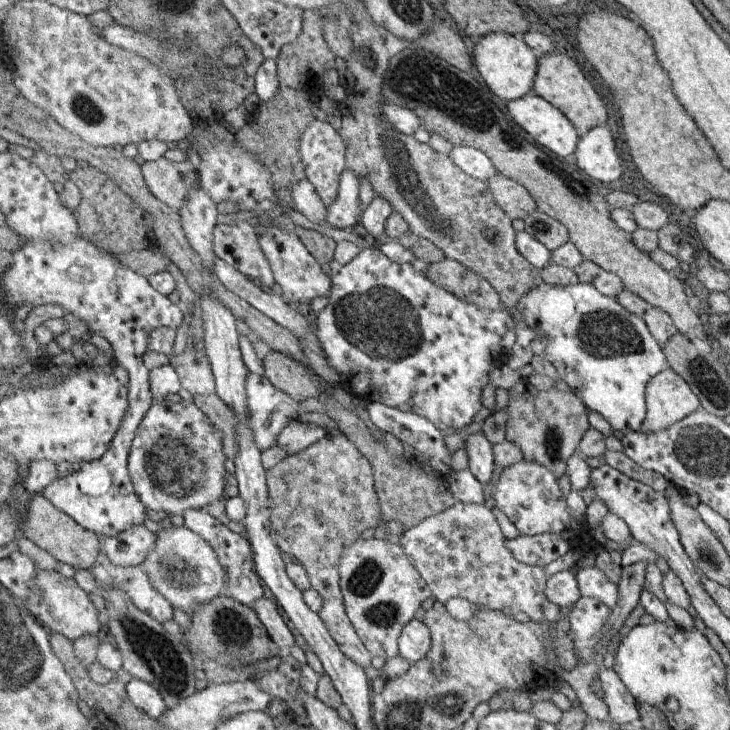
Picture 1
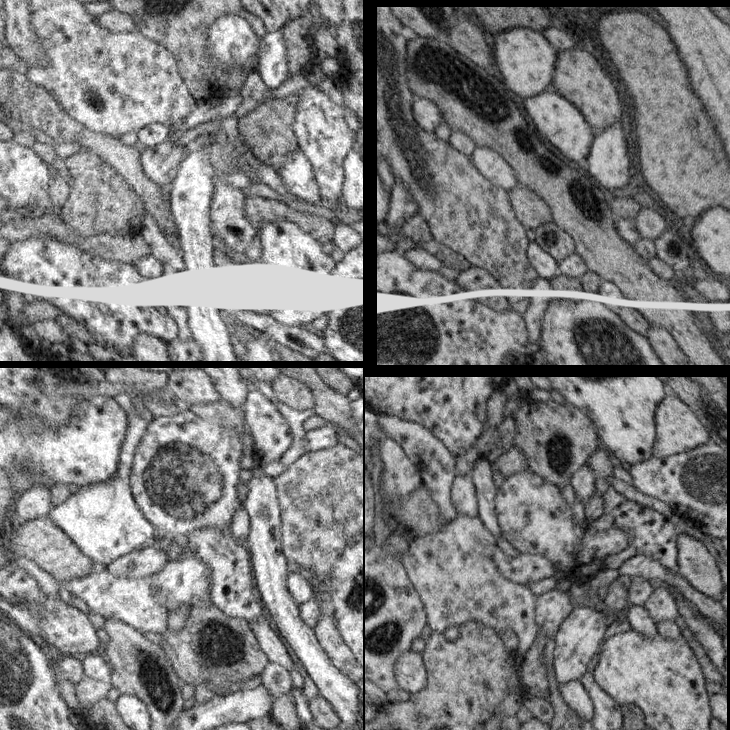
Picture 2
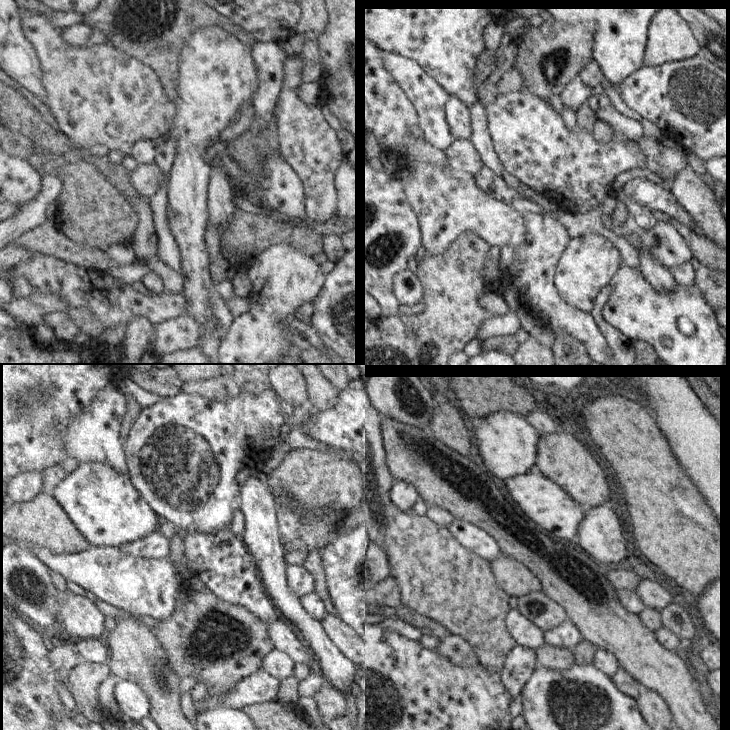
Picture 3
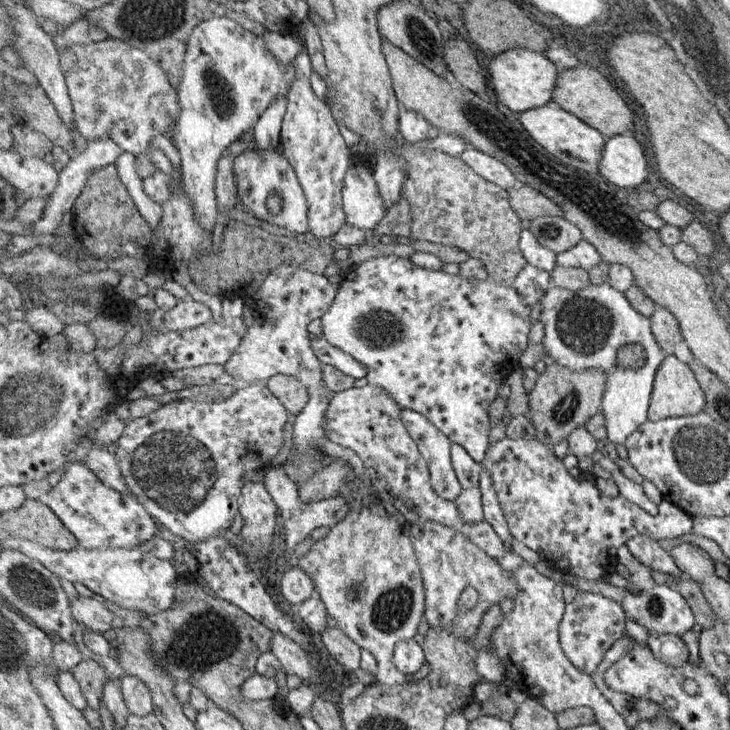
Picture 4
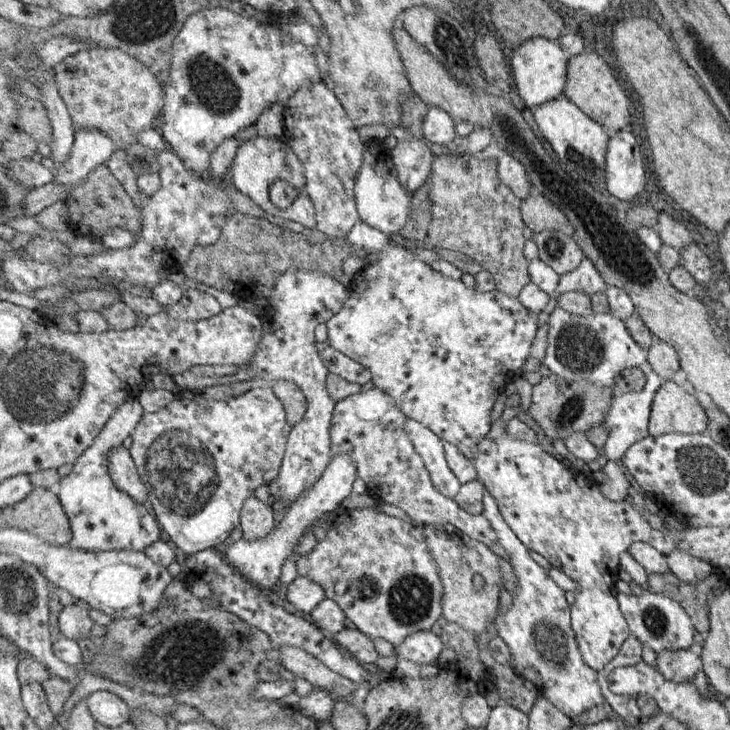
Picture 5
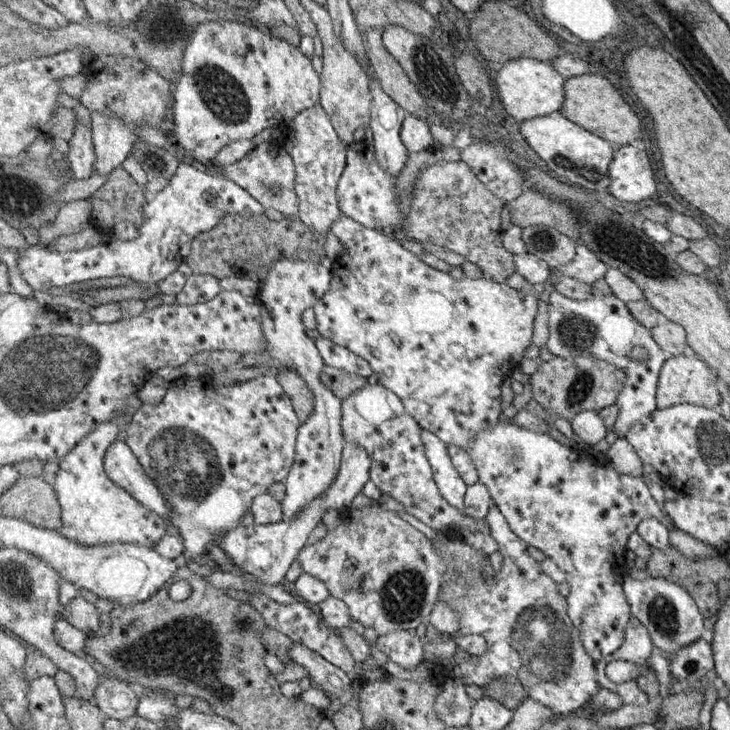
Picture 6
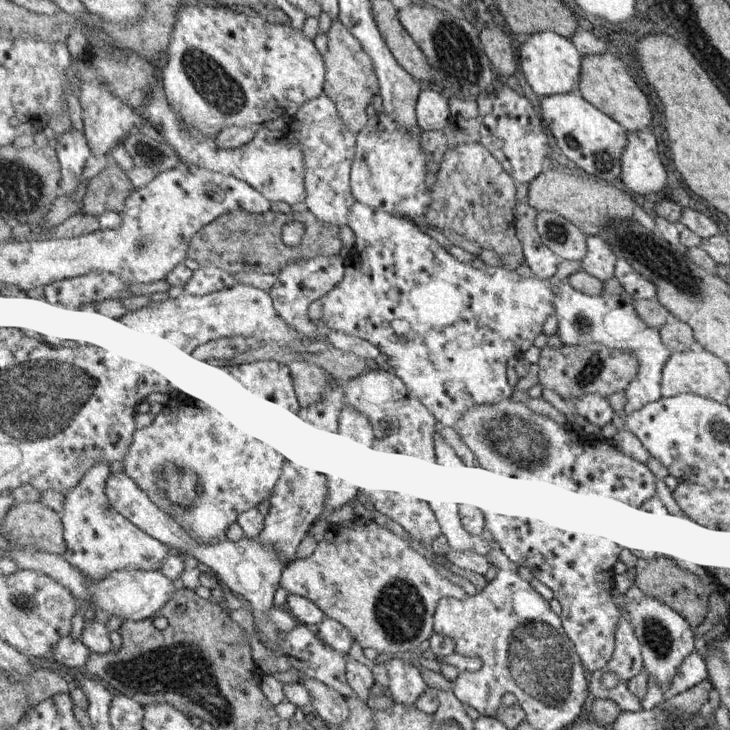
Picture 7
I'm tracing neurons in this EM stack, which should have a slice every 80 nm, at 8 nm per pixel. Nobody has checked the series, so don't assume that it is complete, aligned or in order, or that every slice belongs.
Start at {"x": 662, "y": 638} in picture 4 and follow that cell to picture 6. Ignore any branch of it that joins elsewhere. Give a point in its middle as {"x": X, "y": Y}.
{"x": 690, "y": 666}

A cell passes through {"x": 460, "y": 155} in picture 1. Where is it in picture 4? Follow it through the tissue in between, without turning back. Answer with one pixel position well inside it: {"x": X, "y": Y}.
{"x": 490, "y": 167}

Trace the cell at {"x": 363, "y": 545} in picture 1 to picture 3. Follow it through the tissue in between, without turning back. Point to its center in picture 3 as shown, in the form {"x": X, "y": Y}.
{"x": 369, "y": 228}

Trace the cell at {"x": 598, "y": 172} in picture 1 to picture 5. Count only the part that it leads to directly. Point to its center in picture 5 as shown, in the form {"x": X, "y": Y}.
{"x": 626, "y": 173}

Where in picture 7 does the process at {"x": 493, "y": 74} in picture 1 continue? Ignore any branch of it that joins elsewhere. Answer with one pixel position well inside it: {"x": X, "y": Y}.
{"x": 551, "y": 63}

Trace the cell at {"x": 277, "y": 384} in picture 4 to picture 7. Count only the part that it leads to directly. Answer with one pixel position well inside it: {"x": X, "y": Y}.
{"x": 310, "y": 380}

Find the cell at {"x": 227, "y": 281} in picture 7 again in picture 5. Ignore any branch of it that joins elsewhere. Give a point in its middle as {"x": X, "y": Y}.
{"x": 198, "y": 305}

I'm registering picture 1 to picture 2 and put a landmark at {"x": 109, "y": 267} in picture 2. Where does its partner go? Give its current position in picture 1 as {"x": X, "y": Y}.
{"x": 120, "y": 279}

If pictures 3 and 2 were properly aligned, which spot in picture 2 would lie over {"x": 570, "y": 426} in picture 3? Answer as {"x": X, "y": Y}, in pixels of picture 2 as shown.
{"x": 592, "y": 43}

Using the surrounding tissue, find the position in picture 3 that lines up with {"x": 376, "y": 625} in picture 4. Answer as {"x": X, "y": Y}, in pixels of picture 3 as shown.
{"x": 374, "y": 262}

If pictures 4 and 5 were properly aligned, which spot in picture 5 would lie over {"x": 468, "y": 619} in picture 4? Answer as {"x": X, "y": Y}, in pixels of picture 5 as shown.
{"x": 481, "y": 608}

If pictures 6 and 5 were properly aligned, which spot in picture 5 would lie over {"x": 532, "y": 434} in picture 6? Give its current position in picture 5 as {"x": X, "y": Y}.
{"x": 526, "y": 439}

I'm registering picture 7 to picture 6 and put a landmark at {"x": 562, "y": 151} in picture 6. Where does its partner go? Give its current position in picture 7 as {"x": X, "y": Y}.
{"x": 572, "y": 131}

